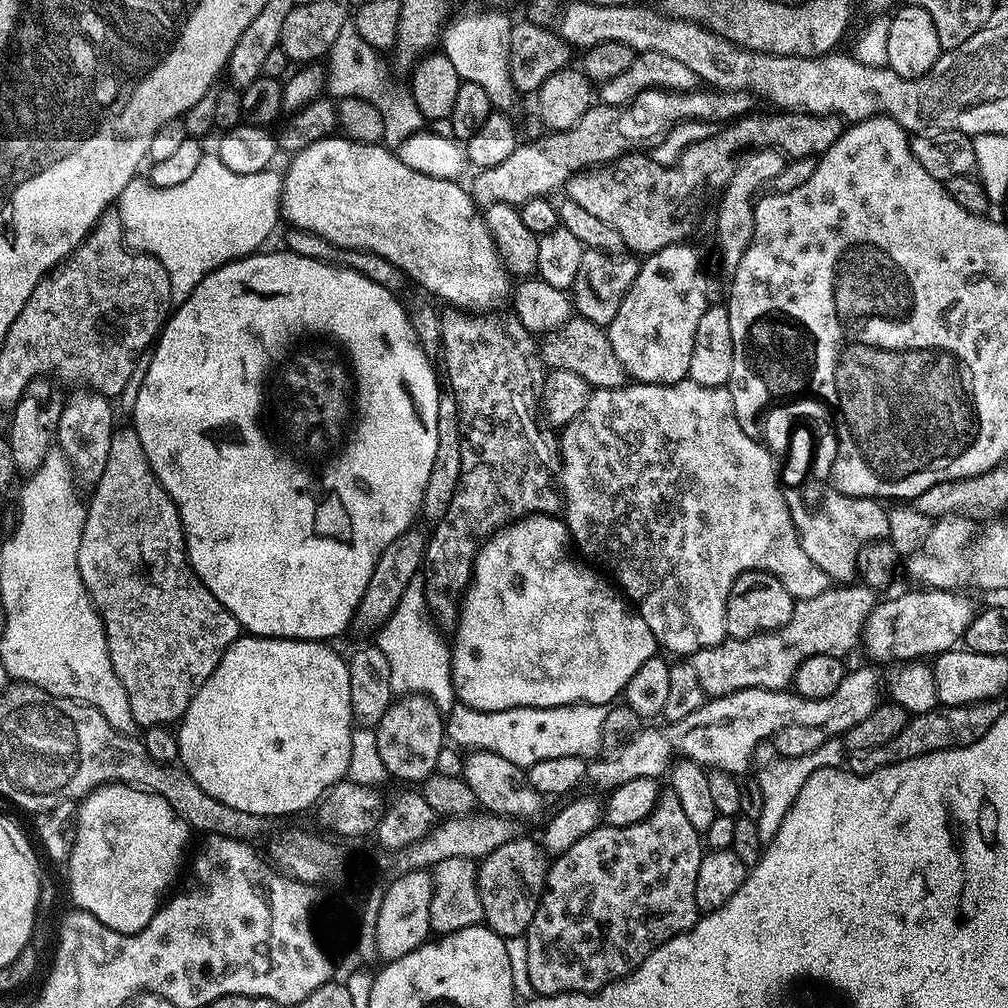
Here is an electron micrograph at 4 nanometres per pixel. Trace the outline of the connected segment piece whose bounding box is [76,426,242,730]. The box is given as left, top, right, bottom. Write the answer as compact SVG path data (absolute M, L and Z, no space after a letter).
M120 426L113 431L110 454L106 454L106 470L102 470L102 478L98 478L91 492L76 565L104 624L114 674L118 674L126 690L136 725L144 730L175 725L242 629L188 565L188 554L184 550L186 537L176 503L158 482L135 427Z

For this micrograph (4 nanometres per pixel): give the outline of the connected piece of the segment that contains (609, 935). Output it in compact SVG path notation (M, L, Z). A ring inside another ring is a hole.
M664 790L661 791L660 802L656 805L656 809L642 822L625 828L607 826L595 828L590 834L586 834L586 838L578 838L578 842L574 842L574 846L570 846L570 850L559 853L548 865L544 892L540 895L540 904L536 908L536 913L526 933L528 945L524 948L524 968L528 971L528 984L533 988L533 993L536 996L599 993L600 989L608 987L614 981L631 977L632 973L655 953L658 946L662 946L678 934L690 931L698 919L694 886L698 882L698 866L702 862L705 851L701 833L697 832L694 826L690 826L685 811L679 805L678 794L673 790Z

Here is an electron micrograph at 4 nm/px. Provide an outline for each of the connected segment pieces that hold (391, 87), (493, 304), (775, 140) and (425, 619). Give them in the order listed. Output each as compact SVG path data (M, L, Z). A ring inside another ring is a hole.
M346 22L334 38L334 46L326 57L327 85L329 97L344 99L364 99L372 103L381 112L385 123L383 143L388 146L399 146L404 140L415 135L425 127L426 121L418 106L415 105L409 89L402 83L392 81L392 72L380 61L381 55L366 45L352 22Z
M333 134L324 140L314 142L313 145L295 153L288 164L288 172L283 173L284 177L284 216L293 228L301 228L307 232L318 234L326 238L330 243L338 248L365 248L368 252L378 254L400 269L405 277L417 280L428 292L433 292L437 296L437 301L445 300L448 306L456 310L467 310L472 314L484 314L487 308L500 308L510 300L510 284L508 280L510 273L502 263L496 250L495 242L491 238L491 230L488 229L485 220L485 213L481 211L475 200L472 198L471 191L467 187L463 188L463 183L454 180L443 180L442 178L430 178L430 174L422 174L418 170L410 170L406 162L402 162L399 155L391 147L379 144L363 144L360 141L349 140L340 134Z
M787 110L781 111L780 116L756 116L757 114L749 114L743 118L737 119L735 122L729 123L728 128L725 132L720 132L717 136L708 136L705 140L700 140L697 144L692 144L684 153L680 156L680 161L677 162L673 168L663 168L656 160L651 160L648 156L640 156L644 154L625 154L620 157L619 160L613 160L611 164L603 165L594 171L583 171L579 175L572 177L566 185L566 196L567 199L573 200L578 206L582 206L583 210L587 214L594 214L595 218L598 218L599 221L604 222L606 226L612 227L618 232L618 237L621 238L623 247L627 249L629 253L632 254L651 254L662 250L667 246L667 244L682 244L685 243L689 238L696 232L696 227L700 224L700 219L704 215L709 215L710 209L719 201L721 192L724 191L724 187L730 182L732 177L732 169L734 167L734 161L741 154L747 153L749 150L761 150L761 149L771 149L773 152L778 152L783 154L785 157L801 160L807 156L815 157L817 154L830 150L830 146L834 146L834 142L840 136L842 131L841 123L835 117L827 116L808 116L804 112L790 112Z
M417 578L410 582L410 586L406 586L406 594L402 594L390 618L379 628L374 644L382 650L382 654L386 654L386 662L390 662L390 686L393 693L424 696L441 713L447 714L452 705L457 703L457 698L452 685L450 648L446 642L444 645L439 634L430 619L428 606L424 603L424 581Z

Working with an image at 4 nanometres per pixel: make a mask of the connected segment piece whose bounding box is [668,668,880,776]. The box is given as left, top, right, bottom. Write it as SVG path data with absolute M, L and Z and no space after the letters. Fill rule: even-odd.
M858 668L854 671L851 669L845 673L842 682L832 694L820 699L802 698L792 690L768 691L765 688L747 688L734 691L730 695L713 697L686 718L675 721L669 727L672 729L669 730L668 736L672 739L673 746L680 751L681 757L692 759L706 768L721 769L723 772L740 776L749 768L759 744L768 738L773 738L779 750L777 753L783 757L805 756L828 740L841 737L862 722L876 709L879 698L877 674L870 668Z

